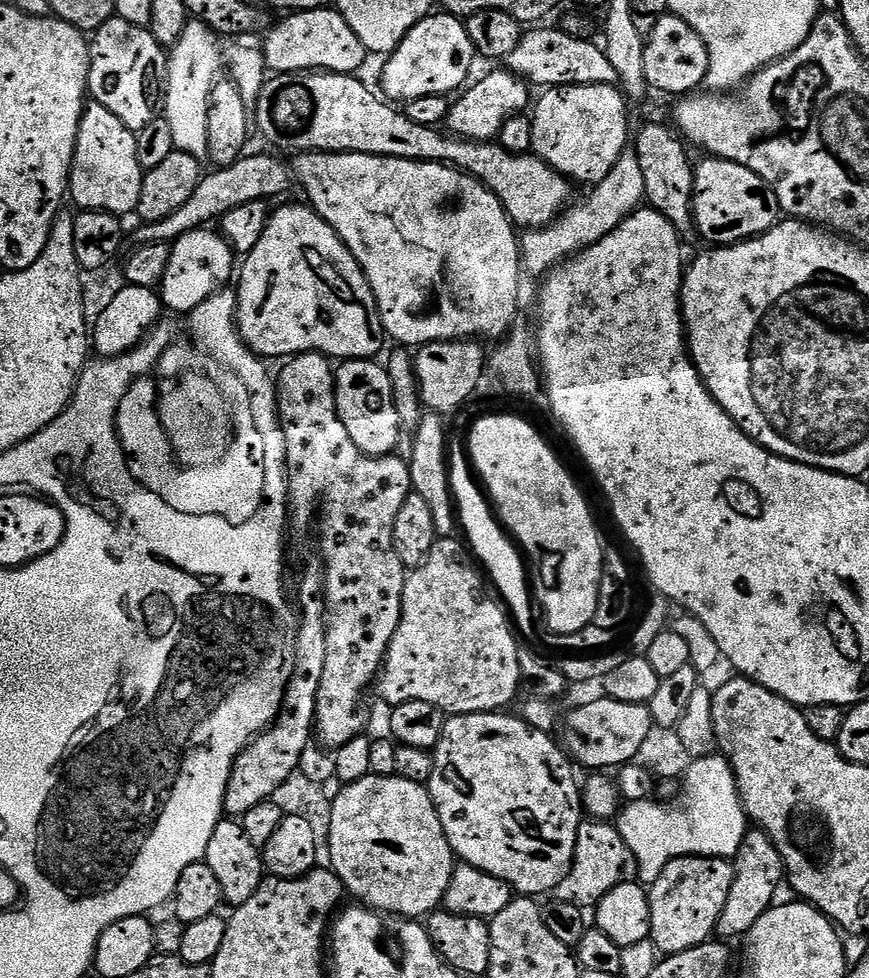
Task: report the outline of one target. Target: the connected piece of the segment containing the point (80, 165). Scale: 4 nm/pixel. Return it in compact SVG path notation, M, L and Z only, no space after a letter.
M92 102L85 107L82 122L78 128L78 142L72 159L72 175L70 177L70 200L80 210L98 210L99 212L115 212L124 218L126 214L135 213L138 198L142 198L142 182L146 169L138 162L138 146L136 133L132 132L106 106Z

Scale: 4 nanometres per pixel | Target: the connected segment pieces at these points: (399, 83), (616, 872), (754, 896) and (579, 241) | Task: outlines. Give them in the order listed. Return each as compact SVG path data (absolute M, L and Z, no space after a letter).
M430 14L419 20L385 59L388 61L384 64L380 80L384 83L383 95L389 101L407 102L427 96L448 96L452 92L459 93L469 83L468 75L472 72L472 63L478 60L478 53L474 42L470 42L468 25L458 16L436 15Z
M585 819L578 830L578 842L574 846L574 858L566 878L558 882L554 896L562 902L570 902L570 906L578 906L585 910L595 909L614 886L624 879L624 871L630 868L630 857L626 842L622 842L622 834L615 823L607 820Z
M749 830L740 839L740 848L734 854L734 867L734 886L730 886L726 906L722 906L722 914L716 923L716 932L719 935L743 938L752 929L754 922L758 922L758 918L762 918L762 914L766 914L769 908L773 907L777 899L776 891L779 890L780 883L785 883L786 873L784 859L780 857L774 842L765 832L759 830Z
M625 150L622 158L618 158L614 170L610 170L610 174L606 174L601 184L595 185L589 192L592 193L581 204L573 203L551 224L525 231L519 237L523 267L527 271L529 268L533 277L543 277L565 260L598 243L603 236L610 234L610 230L617 228L627 216L631 216L645 203L642 165L638 162L635 151Z

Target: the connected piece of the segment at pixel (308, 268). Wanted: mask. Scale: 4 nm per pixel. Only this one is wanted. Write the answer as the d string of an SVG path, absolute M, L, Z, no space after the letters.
M307 203L288 204L271 213L258 246L243 257L238 268L236 326L241 340L261 358L291 358L302 352L322 352L329 358L366 360L379 357L386 333L370 282L354 254L332 227Z

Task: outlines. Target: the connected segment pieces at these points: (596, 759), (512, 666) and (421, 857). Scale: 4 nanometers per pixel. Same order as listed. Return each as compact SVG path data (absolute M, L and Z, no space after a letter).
M599 699L574 709L565 720L563 717L564 740L562 739L562 744L569 757L581 769L584 767L592 768L588 770L608 770L604 768L616 770L635 761L642 742L654 727L651 710L647 704Z
M437 539L425 560L405 575L404 589L402 590L400 624L394 630L394 638L390 642L387 654L384 656L384 666L378 677L380 696L388 703L388 706L417 700L418 702L430 702L430 706L438 706L446 714L465 716L471 712L499 712L507 709L506 706L515 698L516 691L521 691L522 655L520 656L519 650L516 649L516 636L512 633L513 625L510 623L509 613L506 611L505 605L498 599L497 593L490 587L481 565L478 563L475 555L470 551L469 545L463 539L460 539L461 541L456 539Z
M371 774L364 776L358 782L346 784L341 787L332 801L330 801L332 813L328 816L328 856L332 859L330 863L331 871L344 884L347 895L357 896L361 905L367 906L378 912L388 912L392 916L407 916L409 918L424 918L437 911L443 905L446 886L450 886L452 869L454 867L454 853L450 842L444 833L442 822L438 818L438 810L432 801L432 795L427 787L422 784L415 784L401 776L373 776Z

